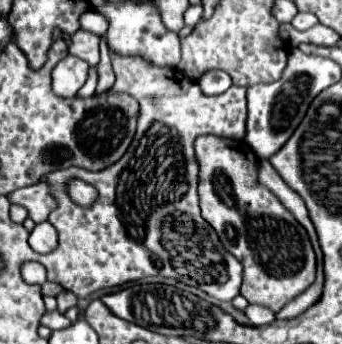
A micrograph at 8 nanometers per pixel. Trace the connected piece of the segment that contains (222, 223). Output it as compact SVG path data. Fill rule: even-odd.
M199 136L195 140L195 154L199 162L199 198L201 198L201 214L217 232L221 244L243 264L243 284L241 296L247 298L249 304L261 304L271 308L273 312L281 310L289 300L301 294L313 280L317 258L305 228L293 218L293 214L279 202L269 188L261 186L257 180L257 156L243 142L235 144L227 138L217 136Z

